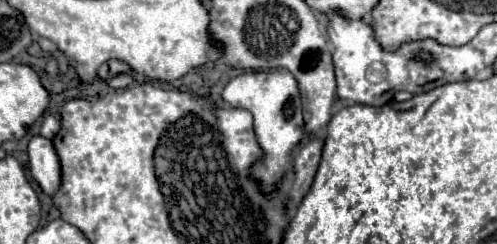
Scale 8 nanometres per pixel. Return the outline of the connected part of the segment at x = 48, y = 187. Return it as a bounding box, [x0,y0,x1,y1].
[28,137,62,195]

